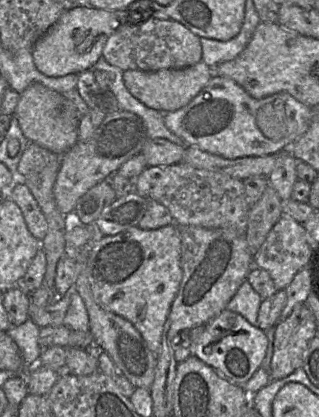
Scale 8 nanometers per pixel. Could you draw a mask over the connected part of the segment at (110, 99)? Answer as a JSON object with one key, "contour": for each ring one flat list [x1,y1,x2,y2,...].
{"contour":[[92,69,78,74,77,90,90,110,99,111,105,116,119,110,116,96,111,90,100,88]]}

